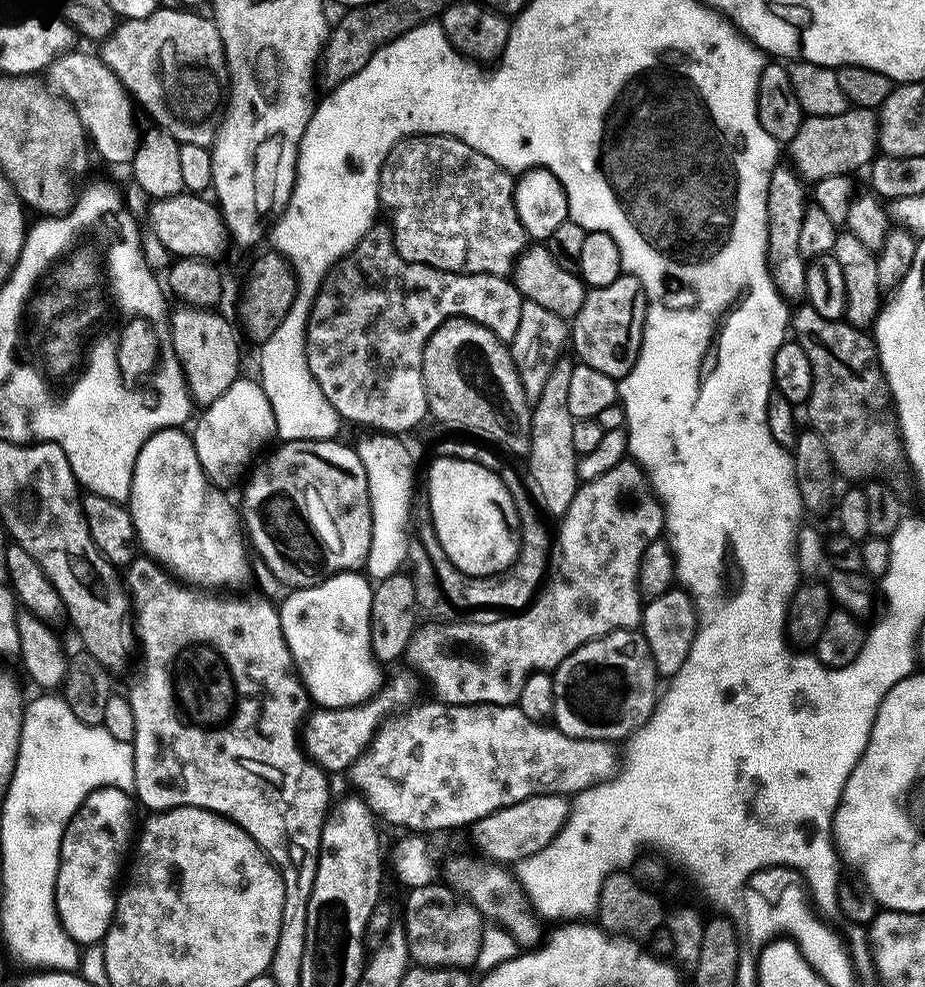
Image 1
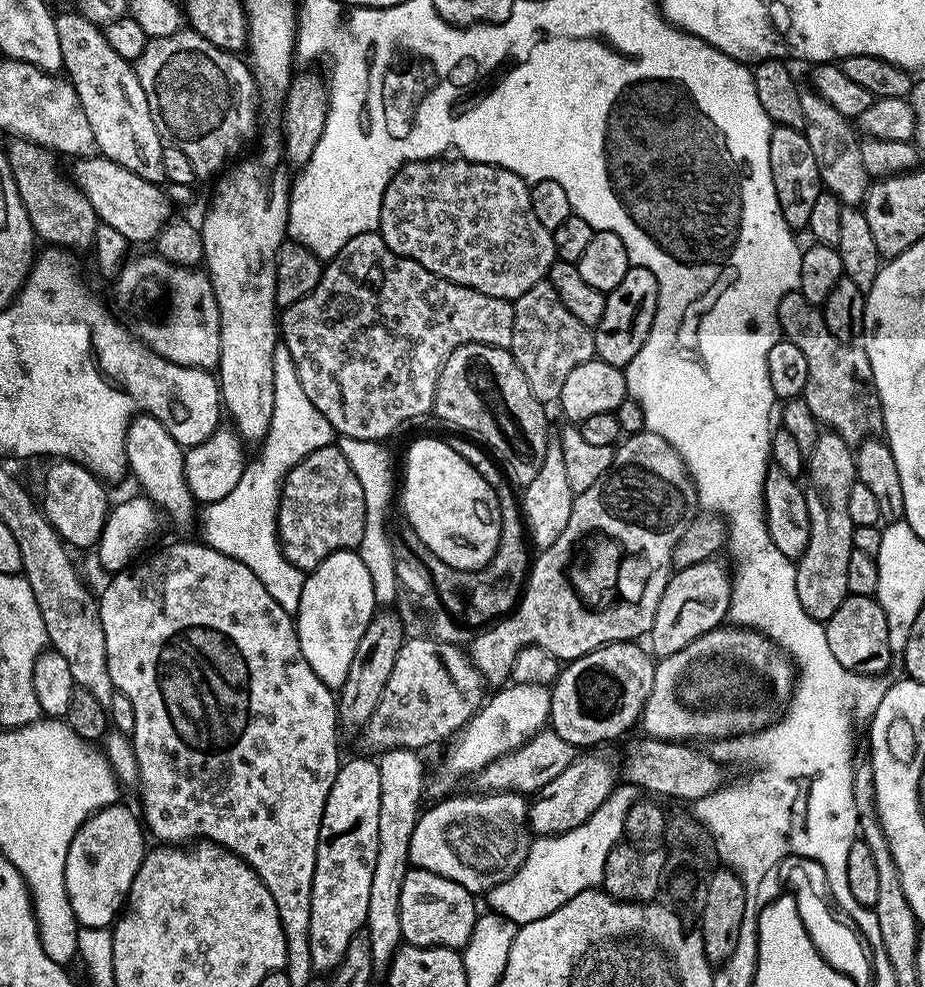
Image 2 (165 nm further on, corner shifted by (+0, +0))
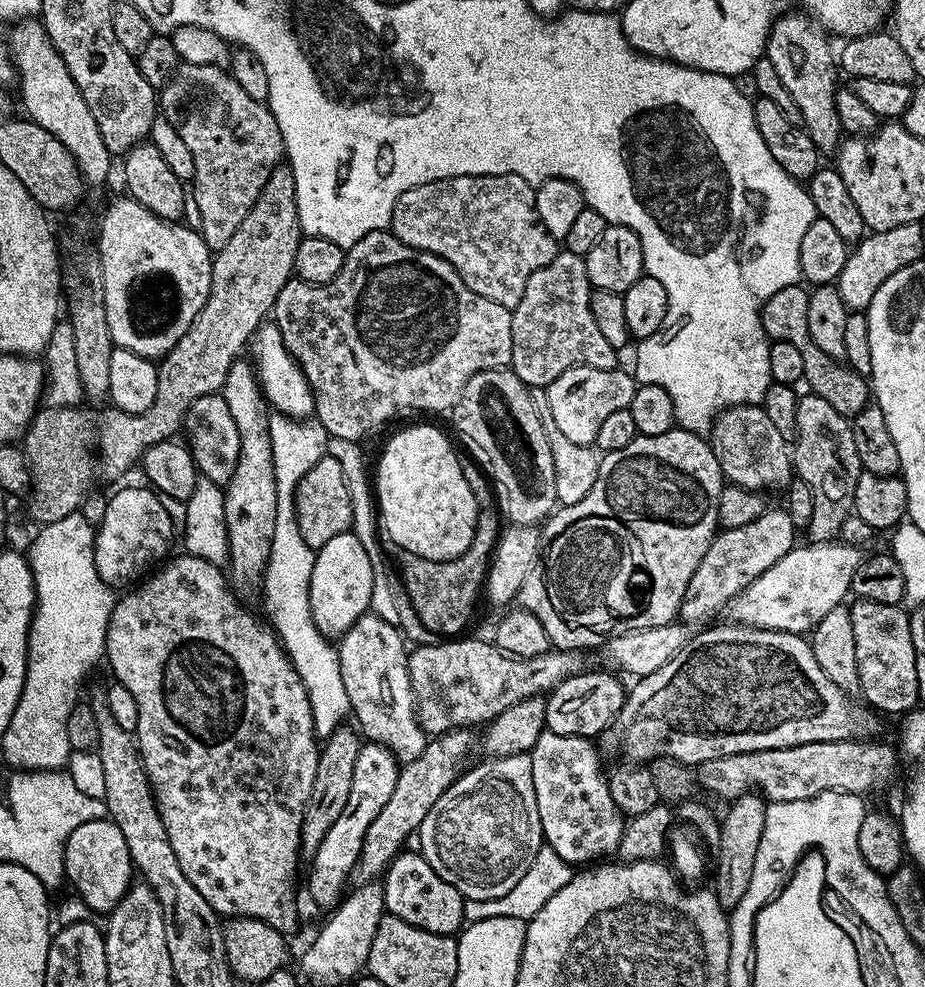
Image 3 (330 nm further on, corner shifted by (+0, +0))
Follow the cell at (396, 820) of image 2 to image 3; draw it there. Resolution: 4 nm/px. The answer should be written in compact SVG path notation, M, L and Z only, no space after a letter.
M365 614L350 626L350 630L339 637L338 651L340 654L340 669L342 682L346 685L346 698L351 715L356 715L359 731L373 744L381 744L391 750L401 765L414 762L422 750L426 750L429 735L416 717L416 699L412 689L412 675L408 669L408 653L406 640L397 625L386 622L382 618Z

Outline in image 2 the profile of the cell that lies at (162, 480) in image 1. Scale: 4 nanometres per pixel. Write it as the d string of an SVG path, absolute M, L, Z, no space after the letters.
M140 414L128 426L124 455L128 457L128 468L136 475L140 483L139 491L147 496L165 517L176 524L188 524L192 520L192 511L198 508L197 501L192 499L188 483L184 477L185 449L171 436L153 416Z

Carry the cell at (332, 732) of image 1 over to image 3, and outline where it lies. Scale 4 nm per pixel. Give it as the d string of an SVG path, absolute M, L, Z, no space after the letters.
M448 638L440 644L422 644L413 647L408 653L408 669L412 675L412 689L416 699L416 717L429 737L440 736L443 732L453 732L455 728L475 729L475 724L487 726L492 723L502 710L510 710L531 696L551 693L561 680L573 675L573 653L568 650L550 650L534 658L517 660L501 652L495 643L484 640L464 640L465 638Z

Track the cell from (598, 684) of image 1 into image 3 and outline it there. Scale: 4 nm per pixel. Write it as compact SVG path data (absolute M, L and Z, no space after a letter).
M577 671L575 674L561 680L560 683L552 689L544 705L544 722L547 731L553 732L554 734L596 738L599 737L609 725L611 725L608 724L611 720L613 723L613 721L619 717L620 708L624 704L626 688L625 685L620 685L619 678L621 679L621 677L619 675L616 675L616 677L610 676L606 672L579 672L580 671Z

